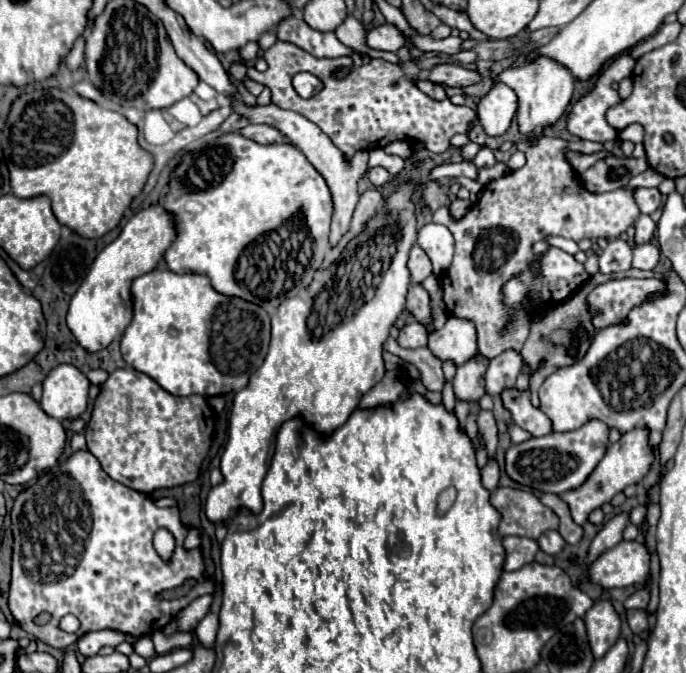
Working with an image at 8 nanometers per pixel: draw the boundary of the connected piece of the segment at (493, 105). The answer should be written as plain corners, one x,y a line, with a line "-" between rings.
496,80
486,96
478,100
478,118
488,136
500,136
510,128
518,110
518,96
504,82

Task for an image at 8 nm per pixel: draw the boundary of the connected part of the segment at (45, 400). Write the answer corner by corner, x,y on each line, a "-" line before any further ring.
72,364
56,366
44,380
40,406
56,420
80,418
88,408
90,380

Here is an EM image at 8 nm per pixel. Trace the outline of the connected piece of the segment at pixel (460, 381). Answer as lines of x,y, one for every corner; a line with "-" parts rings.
472,356
472,360
458,366
454,376
454,394
462,400
476,402
484,396
484,372
490,360
486,356

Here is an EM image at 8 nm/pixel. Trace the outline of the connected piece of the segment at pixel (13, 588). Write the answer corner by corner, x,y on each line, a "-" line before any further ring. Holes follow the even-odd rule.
88,450
74,452
58,468
44,472
36,480
36,484
18,494
10,516
14,534
14,556
8,606
20,628
52,648
66,648
74,644
80,636
104,628
118,630
136,638
154,634
156,630
162,630
164,624
170,624
176,614
194,598
202,594
212,594
216,588
214,578
206,576
200,548
184,548
188,526
180,522
178,508
158,508
148,494
136,492
112,480
102,470
98,458
-
158,528
170,530
176,538
176,548
168,562
162,560
152,546
152,538
-
40,612
48,612
50,622
42,626
34,624
34,618
-
66,614
74,614
80,620
78,632
66,634
58,628
58,620

